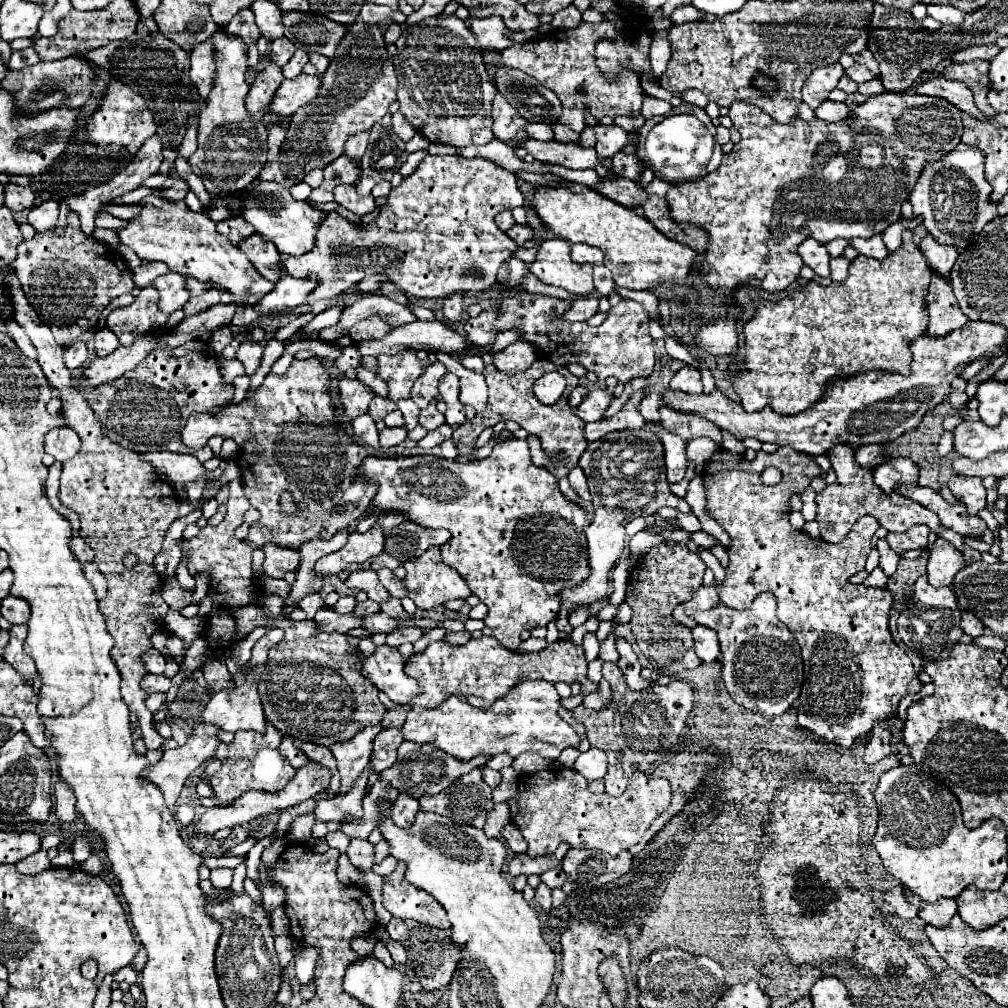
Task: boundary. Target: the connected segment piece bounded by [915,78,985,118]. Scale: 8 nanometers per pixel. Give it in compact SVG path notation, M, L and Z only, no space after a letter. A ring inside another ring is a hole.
M933 78L933 80L919 84L915 88L915 92L925 94L925 96L945 98L947 102L957 106L961 112L967 112L975 118L985 118L985 114L981 114L977 110L977 106L973 104L973 94L969 92L967 84L961 84L961 82L955 82L955 80L945 80L945 78Z

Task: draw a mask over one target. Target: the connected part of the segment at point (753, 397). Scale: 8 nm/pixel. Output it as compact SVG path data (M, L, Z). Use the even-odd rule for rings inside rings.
M903 232L903 244L897 252L891 252L885 260L873 260L857 256L849 266L849 276L843 282L833 282L823 288L817 282L795 288L787 298L779 302L755 302L757 314L745 324L745 352L747 358L741 368L733 370L733 386L747 412L763 410L771 406L779 414L799 414L815 404L825 386L833 378L849 378L869 370L909 374L911 350L909 344L927 332L927 308L925 292L929 288L931 272L921 250L913 244L913 234Z

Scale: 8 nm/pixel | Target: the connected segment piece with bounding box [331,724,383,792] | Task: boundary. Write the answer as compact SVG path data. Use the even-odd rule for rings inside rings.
M381 724L367 726L359 730L351 740L331 746L337 760L337 770L341 774L341 792L347 792L357 780L359 772L369 764L373 752L373 738L383 730Z

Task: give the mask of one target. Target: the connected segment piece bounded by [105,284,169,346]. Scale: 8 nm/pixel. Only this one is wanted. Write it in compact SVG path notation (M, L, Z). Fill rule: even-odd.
M149 284L135 296L133 304L109 312L105 324L119 336L121 346L131 346L137 336L145 336L167 326L169 314L159 310L157 300L159 292Z

